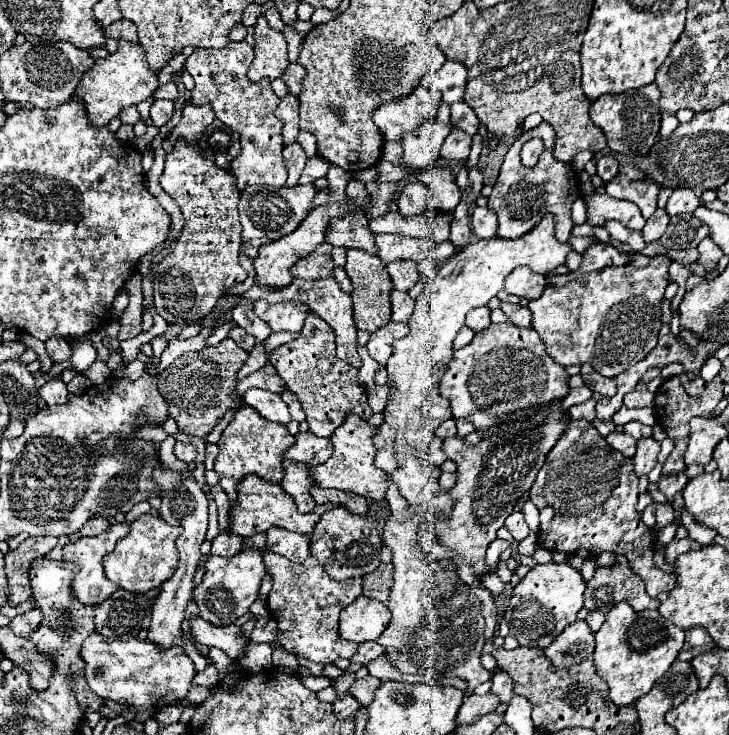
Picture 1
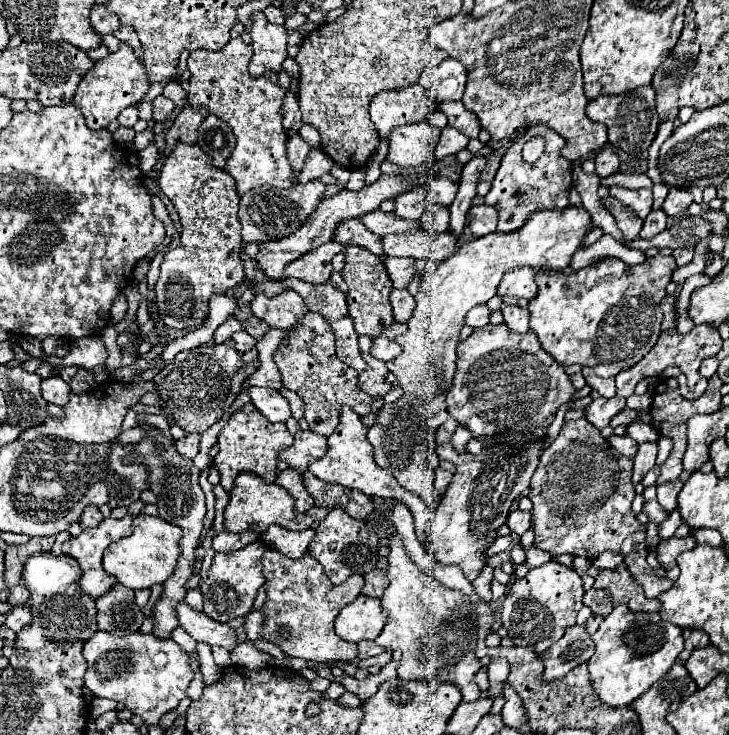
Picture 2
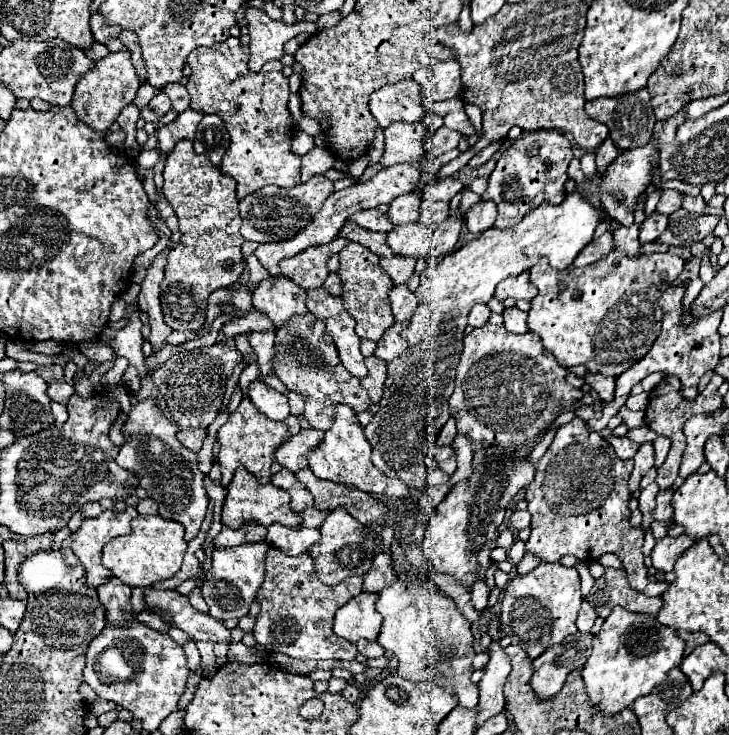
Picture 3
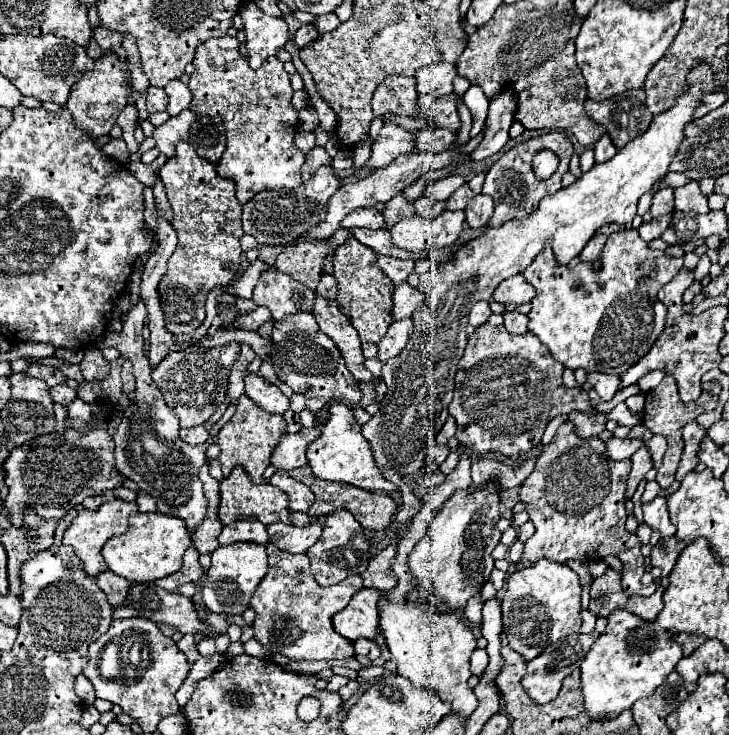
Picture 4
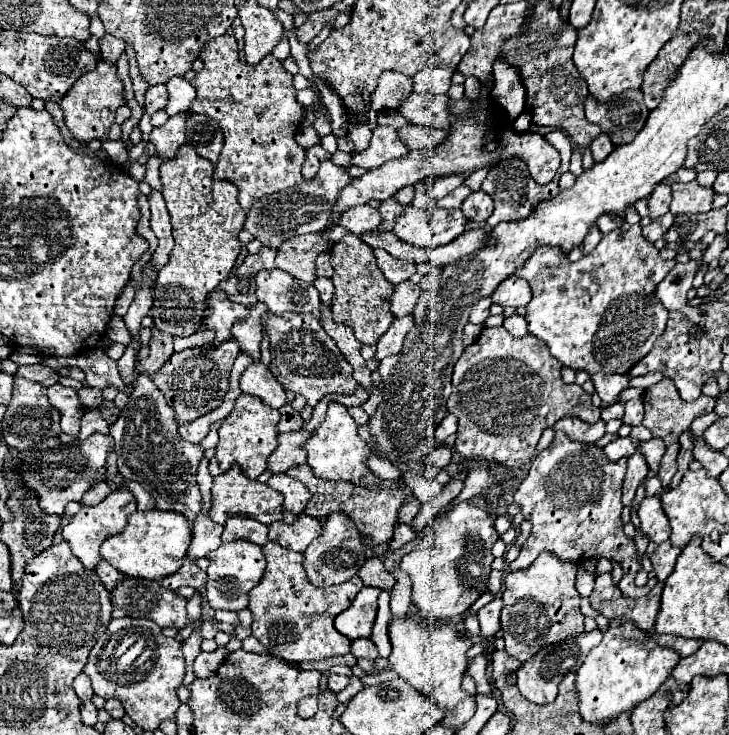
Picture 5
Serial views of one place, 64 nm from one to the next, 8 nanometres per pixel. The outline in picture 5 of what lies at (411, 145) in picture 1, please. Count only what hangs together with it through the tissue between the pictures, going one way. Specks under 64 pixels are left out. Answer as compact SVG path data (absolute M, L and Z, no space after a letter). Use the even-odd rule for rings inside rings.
M378 126L374 130L374 134L372 134L368 150L362 152L362 154L354 154L352 164L360 166L360 168L366 168L366 170L372 170L372 168L378 168L378 166L386 164L392 158L404 156L406 152L408 152L408 148L400 140L396 128Z

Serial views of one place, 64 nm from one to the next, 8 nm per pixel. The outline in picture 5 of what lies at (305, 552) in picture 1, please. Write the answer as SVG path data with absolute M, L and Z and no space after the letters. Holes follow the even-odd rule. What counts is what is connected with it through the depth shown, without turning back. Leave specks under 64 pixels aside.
M302 514L294 524L284 524L284 522L270 524L268 538L292 552L304 552L308 544L320 536L320 532L322 524L316 518Z

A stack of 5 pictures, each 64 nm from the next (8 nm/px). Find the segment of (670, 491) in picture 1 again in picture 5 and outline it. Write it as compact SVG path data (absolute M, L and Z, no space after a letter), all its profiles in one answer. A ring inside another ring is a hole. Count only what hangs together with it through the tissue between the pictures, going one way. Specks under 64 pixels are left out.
M658 496L644 498L640 502L638 516L642 520L642 526L640 526L642 532L646 532L652 542L662 544L664 540L668 540L672 528L668 528L668 518L664 516L664 510L662 510L662 504L660 504Z

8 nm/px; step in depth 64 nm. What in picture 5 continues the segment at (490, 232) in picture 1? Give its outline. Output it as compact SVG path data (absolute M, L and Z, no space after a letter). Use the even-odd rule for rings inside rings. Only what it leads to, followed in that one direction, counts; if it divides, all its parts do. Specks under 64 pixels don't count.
M482 190L472 192L472 194L464 200L464 204L462 204L464 216L466 216L468 220L472 220L472 222L486 222L488 216L492 214L492 210L494 210L492 198L490 198L486 192L482 192Z

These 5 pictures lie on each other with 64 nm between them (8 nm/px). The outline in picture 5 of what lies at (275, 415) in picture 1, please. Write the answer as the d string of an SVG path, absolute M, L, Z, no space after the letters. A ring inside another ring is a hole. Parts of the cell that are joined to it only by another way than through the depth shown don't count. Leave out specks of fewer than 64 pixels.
M262 362L248 366L248 370L240 378L240 388L250 396L260 398L274 410L280 410L286 404L284 388L278 380L274 380L272 372Z

